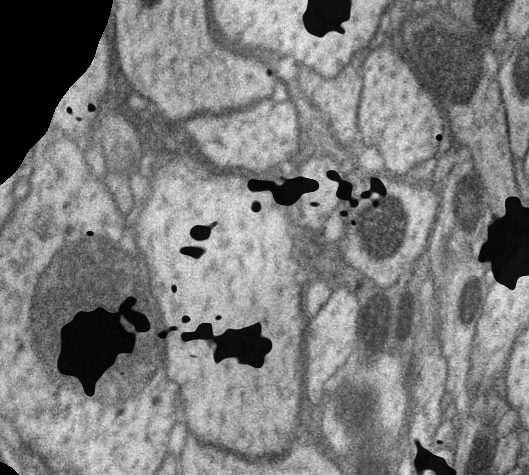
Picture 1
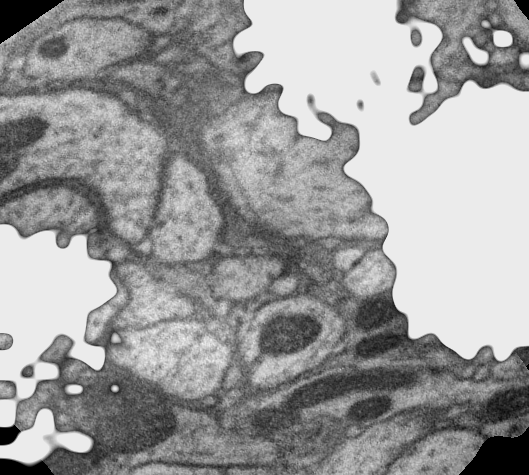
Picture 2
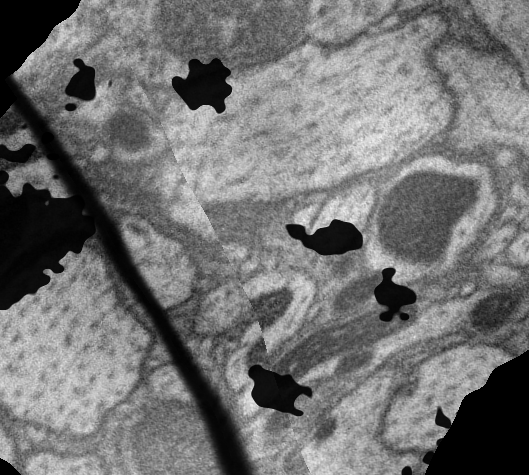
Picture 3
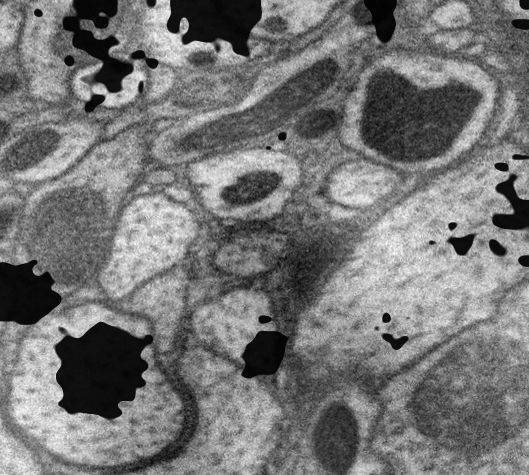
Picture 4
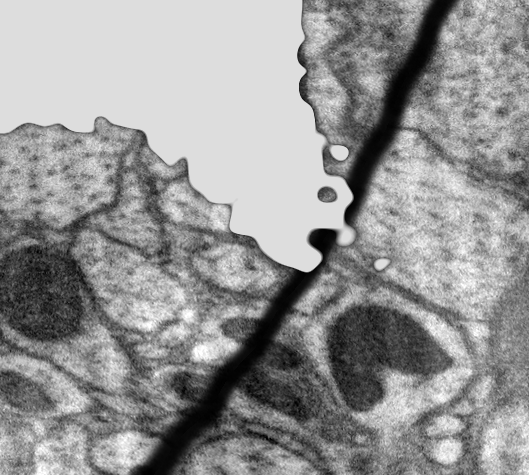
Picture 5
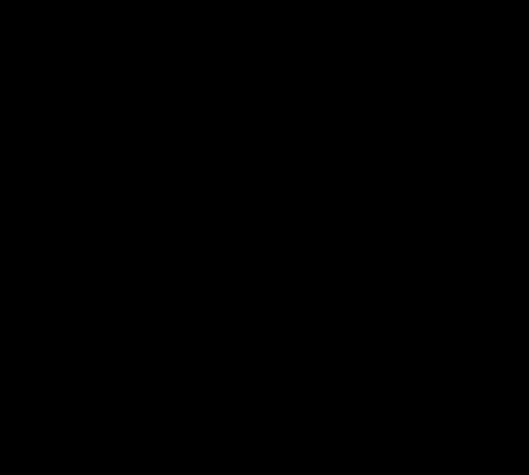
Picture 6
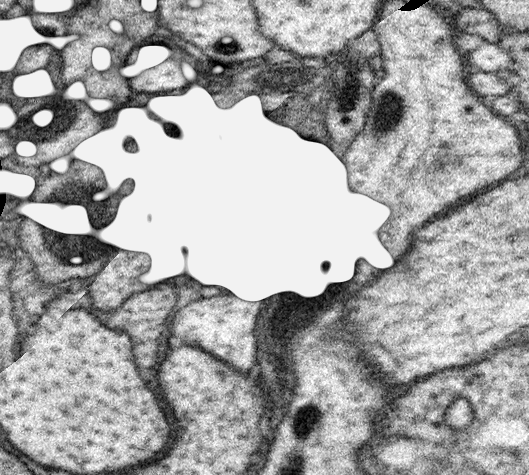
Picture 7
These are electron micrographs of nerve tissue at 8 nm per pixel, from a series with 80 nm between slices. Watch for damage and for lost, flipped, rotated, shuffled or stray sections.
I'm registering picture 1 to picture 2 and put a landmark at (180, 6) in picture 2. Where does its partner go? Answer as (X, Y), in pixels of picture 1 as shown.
(47, 164)

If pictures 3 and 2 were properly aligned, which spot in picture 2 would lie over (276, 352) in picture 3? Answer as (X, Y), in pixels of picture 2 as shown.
(300, 376)

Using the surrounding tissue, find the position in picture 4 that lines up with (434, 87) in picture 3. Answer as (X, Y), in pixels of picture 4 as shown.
(522, 187)

